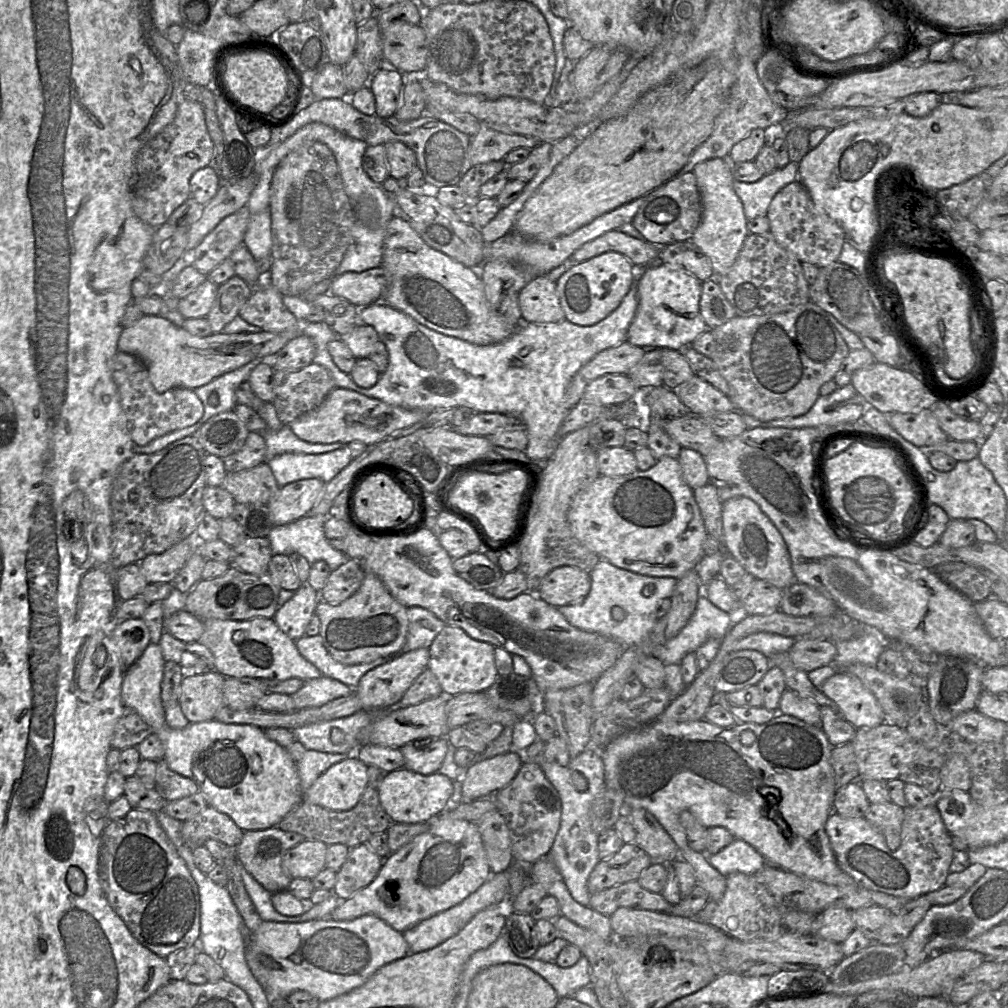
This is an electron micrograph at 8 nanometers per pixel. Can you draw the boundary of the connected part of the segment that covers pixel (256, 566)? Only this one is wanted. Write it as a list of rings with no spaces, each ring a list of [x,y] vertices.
[[[266,537],[246,538],[232,548],[231,565],[244,573],[260,575],[267,573],[272,557],[271,543]]]

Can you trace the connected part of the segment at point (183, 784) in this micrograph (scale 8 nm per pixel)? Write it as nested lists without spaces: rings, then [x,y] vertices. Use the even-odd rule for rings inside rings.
[[[160,759],[156,763],[155,788],[166,801],[188,797],[199,791],[192,779],[172,771],[165,759]]]

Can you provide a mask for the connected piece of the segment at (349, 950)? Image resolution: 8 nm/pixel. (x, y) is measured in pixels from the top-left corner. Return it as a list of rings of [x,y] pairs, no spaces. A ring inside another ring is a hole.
[[[363,915],[349,921],[322,918],[299,923],[262,921],[254,933],[248,934],[251,949],[265,971],[265,993],[272,998],[288,998],[294,991],[305,991],[320,1002],[348,993],[362,986],[384,965],[409,954],[403,934],[375,915]]]

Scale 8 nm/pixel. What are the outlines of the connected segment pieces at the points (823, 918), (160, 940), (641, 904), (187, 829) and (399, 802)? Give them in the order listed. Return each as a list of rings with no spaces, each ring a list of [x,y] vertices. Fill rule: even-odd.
[[[830,906],[816,915],[813,934],[842,944],[854,929],[852,911],[840,906]]]
[[[132,808],[124,817],[108,822],[101,837],[99,850],[99,876],[105,896],[112,909],[123,920],[132,936],[149,951],[165,959],[170,954],[179,951],[180,949],[191,945],[198,945],[200,936],[200,895],[198,886],[185,861],[178,854],[175,846],[162,829],[155,812]]]
[[[637,881],[620,884],[590,895],[589,907],[606,916],[619,908],[633,908],[669,913],[671,904],[661,893],[650,892]]]
[[[211,806],[182,822],[183,842],[194,850],[204,846],[208,839],[216,839],[235,848],[242,840],[244,831],[225,813]]]
[[[406,768],[387,773],[377,788],[382,808],[392,823],[415,824],[428,822],[450,807],[453,781],[445,775],[422,775]]]

